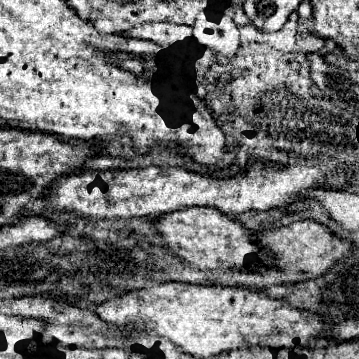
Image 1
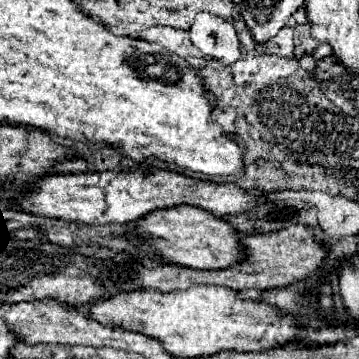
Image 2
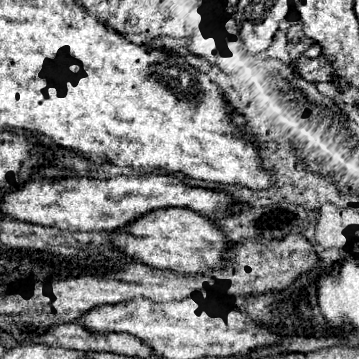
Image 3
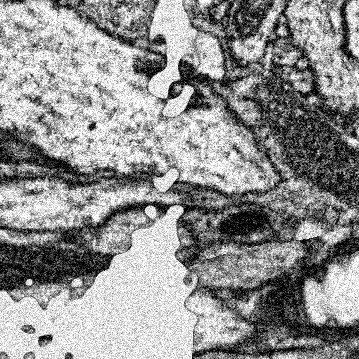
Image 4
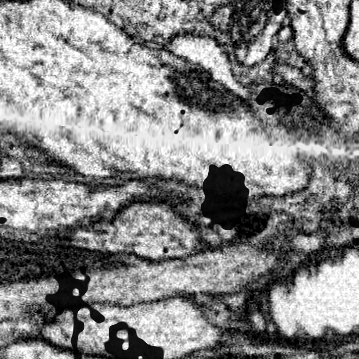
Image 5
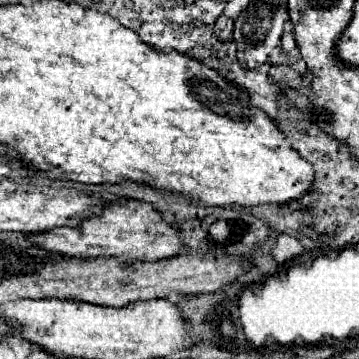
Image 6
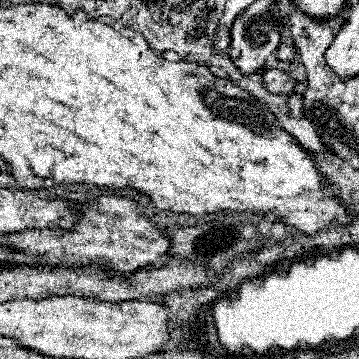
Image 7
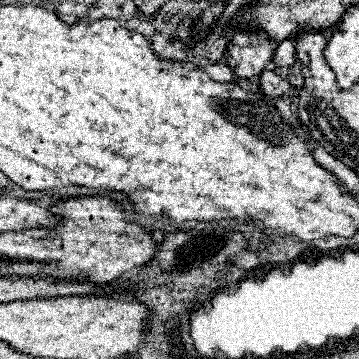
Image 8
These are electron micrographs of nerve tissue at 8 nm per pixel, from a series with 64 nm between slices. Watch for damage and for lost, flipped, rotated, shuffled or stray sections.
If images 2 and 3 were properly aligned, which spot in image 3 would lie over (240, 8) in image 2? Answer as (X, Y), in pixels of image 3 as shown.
(236, 4)

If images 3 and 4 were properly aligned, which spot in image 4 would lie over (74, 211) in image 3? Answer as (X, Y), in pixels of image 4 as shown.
(58, 210)

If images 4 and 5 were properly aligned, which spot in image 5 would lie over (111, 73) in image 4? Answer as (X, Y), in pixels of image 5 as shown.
(118, 70)

